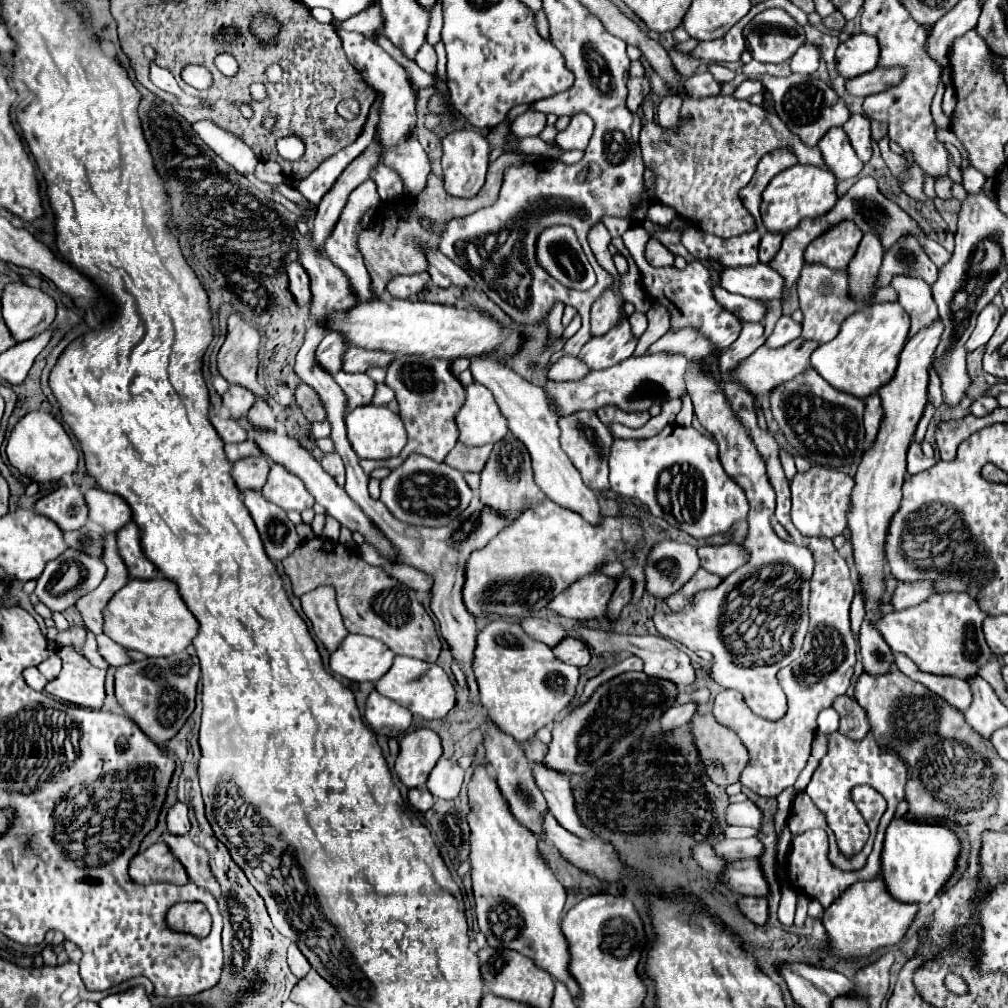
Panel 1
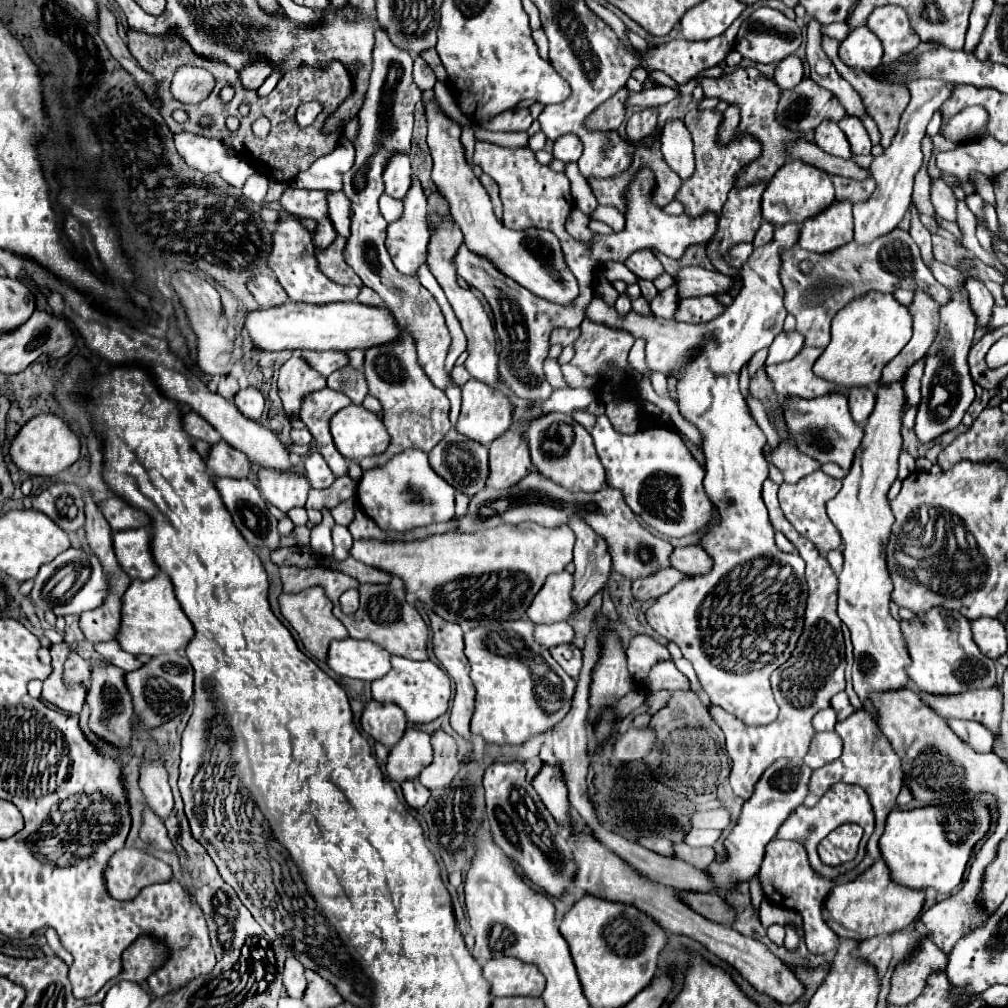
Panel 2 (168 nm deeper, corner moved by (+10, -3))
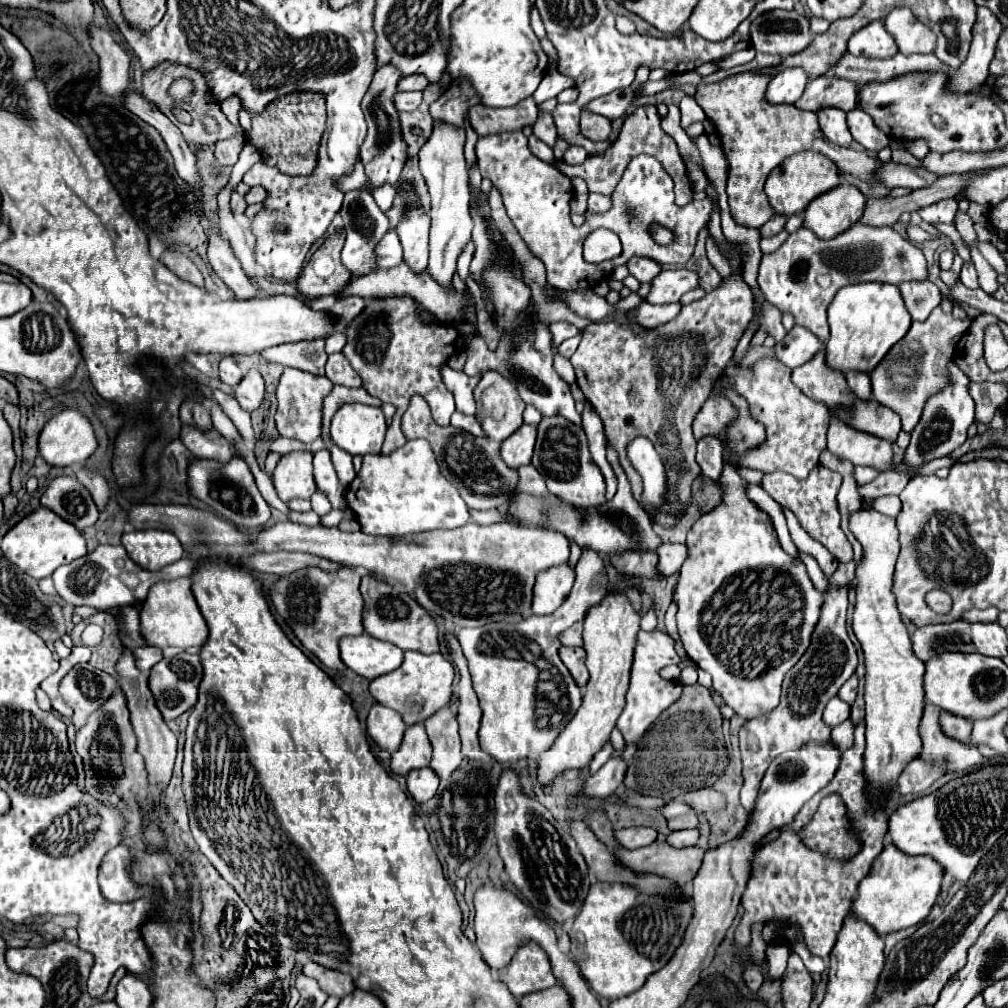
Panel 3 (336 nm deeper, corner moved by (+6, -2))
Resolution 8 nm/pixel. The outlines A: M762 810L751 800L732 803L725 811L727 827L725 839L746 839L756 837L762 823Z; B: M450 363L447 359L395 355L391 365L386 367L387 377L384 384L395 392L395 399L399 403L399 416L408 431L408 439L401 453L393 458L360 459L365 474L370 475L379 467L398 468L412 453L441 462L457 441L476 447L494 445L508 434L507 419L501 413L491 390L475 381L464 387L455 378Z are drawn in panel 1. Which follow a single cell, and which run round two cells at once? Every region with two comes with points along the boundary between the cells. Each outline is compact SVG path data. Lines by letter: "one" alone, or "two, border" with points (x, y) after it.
A: two, border (727, 825), (745, 825), (758, 828)
B: two, border (466, 387), (464, 402), (455, 416), (458, 440)

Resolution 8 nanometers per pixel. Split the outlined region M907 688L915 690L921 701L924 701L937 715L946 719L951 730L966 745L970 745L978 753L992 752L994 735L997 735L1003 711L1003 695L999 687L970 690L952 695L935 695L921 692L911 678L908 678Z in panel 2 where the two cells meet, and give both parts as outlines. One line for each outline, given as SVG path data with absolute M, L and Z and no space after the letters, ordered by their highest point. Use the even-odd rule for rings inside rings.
M908 678L907 688L915 690L921 701L943 719L979 721L993 735L997 735L1003 711L1003 695L999 687L952 695L935 695L921 692L911 678Z
M951 718L947 720L947 724L961 741L978 753L992 752L994 735L979 721Z

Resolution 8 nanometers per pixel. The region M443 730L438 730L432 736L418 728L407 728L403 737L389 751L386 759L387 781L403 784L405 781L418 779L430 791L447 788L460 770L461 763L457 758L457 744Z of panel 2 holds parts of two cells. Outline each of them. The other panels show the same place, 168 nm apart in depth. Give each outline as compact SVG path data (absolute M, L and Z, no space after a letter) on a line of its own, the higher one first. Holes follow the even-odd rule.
M407 728L389 751L385 777L387 781L398 784L414 781L432 763L432 756L431 736L418 728Z
M443 730L431 736L433 748L432 763L425 767L418 780L430 791L447 788L460 770L461 763L457 758L457 744Z

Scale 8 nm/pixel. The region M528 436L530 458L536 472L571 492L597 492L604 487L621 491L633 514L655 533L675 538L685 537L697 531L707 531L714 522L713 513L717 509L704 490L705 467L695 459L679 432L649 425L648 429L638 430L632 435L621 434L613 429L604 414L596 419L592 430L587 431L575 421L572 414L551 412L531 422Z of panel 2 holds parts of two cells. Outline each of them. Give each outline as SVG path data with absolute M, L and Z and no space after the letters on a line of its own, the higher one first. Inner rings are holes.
M551 412L533 420L528 436L533 469L546 479L571 492L597 492L605 487L605 469L596 453L593 436L575 421L572 414Z
M603 414L596 419L590 433L593 436L596 453L605 469L604 486L621 491L625 503L631 508L633 514L640 518L645 527L663 536L676 538L685 537L697 531L707 531L707 528L712 525L713 513L717 509L704 490L705 467L695 459L679 432L674 432L667 427L649 425L648 429L638 430L632 435L621 434L613 429L609 418Z

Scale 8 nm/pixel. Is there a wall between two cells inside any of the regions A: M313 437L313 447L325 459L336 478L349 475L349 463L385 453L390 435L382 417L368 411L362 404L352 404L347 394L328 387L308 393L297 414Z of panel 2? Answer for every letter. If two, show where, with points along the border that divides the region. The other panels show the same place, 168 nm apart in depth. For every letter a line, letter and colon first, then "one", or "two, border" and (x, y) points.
A: two, border (352, 404), (337, 410), (329, 420), (330, 435), (334, 446), (350, 461)

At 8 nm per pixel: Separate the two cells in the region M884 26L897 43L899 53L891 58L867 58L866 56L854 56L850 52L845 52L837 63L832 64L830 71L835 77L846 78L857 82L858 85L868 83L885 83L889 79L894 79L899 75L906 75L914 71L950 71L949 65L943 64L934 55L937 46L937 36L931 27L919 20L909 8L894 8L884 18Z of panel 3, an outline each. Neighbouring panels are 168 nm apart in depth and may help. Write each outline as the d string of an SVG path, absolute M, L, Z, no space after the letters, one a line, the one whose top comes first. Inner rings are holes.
M894 8L884 18L884 26L897 43L899 53L934 55L937 36L909 8Z
M845 52L837 63L830 68L835 77L846 78L858 85L868 83L885 83L899 75L914 71L950 71L949 65L943 64L935 55L929 54L895 54L891 58L867 58L854 56Z

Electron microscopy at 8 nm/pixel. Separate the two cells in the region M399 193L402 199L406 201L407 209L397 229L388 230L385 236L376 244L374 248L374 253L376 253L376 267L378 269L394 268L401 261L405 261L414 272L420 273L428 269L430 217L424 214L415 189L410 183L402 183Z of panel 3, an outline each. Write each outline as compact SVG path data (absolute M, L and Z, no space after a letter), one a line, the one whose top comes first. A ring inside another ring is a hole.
M402 183L399 193L407 207L396 229L403 248L403 259L414 272L420 273L428 269L430 217L424 214L410 183Z
M388 230L385 236L376 244L374 253L376 253L376 267L378 269L394 268L401 261L404 261L402 244L396 230Z

